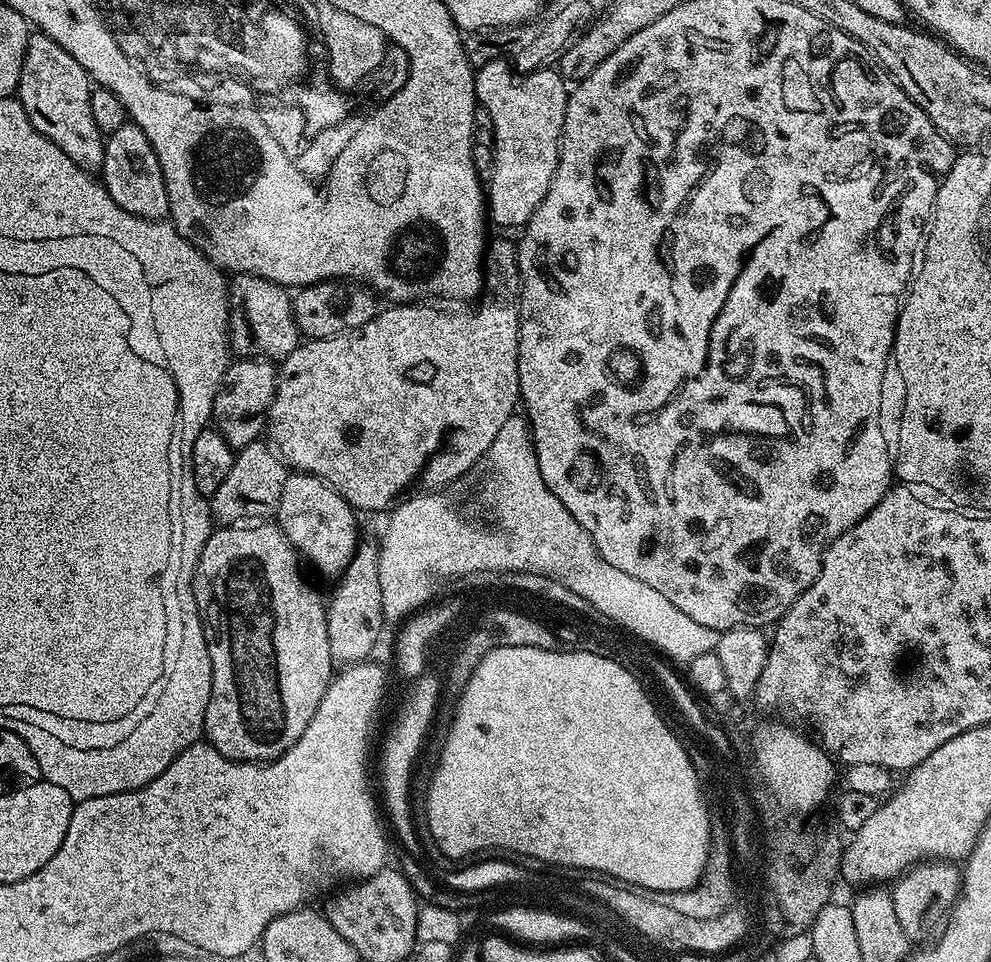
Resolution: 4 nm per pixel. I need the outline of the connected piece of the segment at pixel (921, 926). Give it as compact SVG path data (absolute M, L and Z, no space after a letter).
M925 860L909 868L904 875L897 876L890 891L899 925L909 941L916 942L930 935L932 927L947 917L962 891L962 872L955 863L946 860Z

